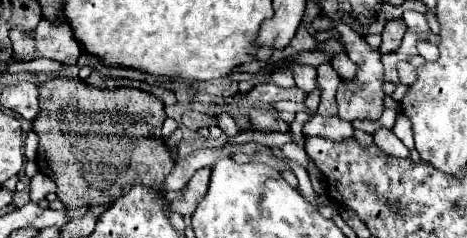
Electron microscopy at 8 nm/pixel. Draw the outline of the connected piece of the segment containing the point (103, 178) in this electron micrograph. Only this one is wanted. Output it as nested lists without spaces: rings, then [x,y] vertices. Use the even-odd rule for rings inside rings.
[[[56,78],[40,86],[40,114],[32,124],[32,130],[38,134],[38,170],[52,178],[58,186],[56,194],[68,208],[82,206],[104,206],[116,202],[132,186],[144,184],[150,188],[164,188],[164,178],[174,168],[174,158],[170,156],[166,144],[162,142],[162,122],[166,120],[164,104],[136,88],[116,88],[102,90],[94,88],[82,80]]]

